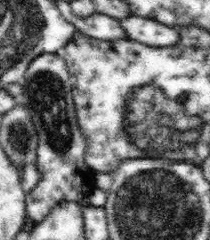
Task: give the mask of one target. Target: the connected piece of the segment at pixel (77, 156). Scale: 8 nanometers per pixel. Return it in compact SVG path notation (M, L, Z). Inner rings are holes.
M61 53L39 55L29 63L20 101L27 109L38 134L37 156L34 164L37 167L39 178L38 183L26 194L26 214L29 215L32 224L47 218L49 212L59 203L77 203L81 207L94 203L95 200L91 198L91 192L96 188L95 172L85 163L87 139L81 133L77 122L75 101L72 97L72 81Z

